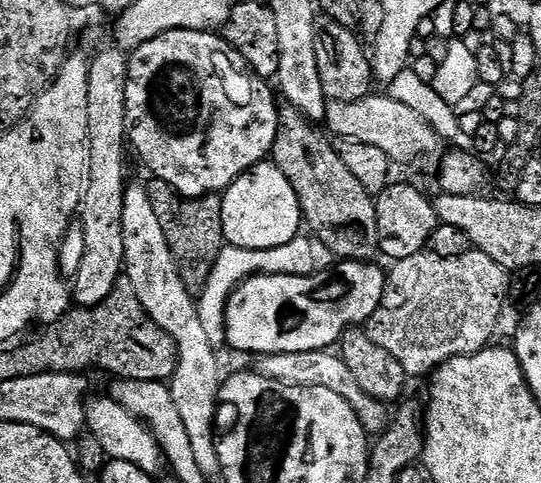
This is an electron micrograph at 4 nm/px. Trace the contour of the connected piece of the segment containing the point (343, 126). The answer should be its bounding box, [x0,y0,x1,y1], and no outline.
[325,93,444,164]

